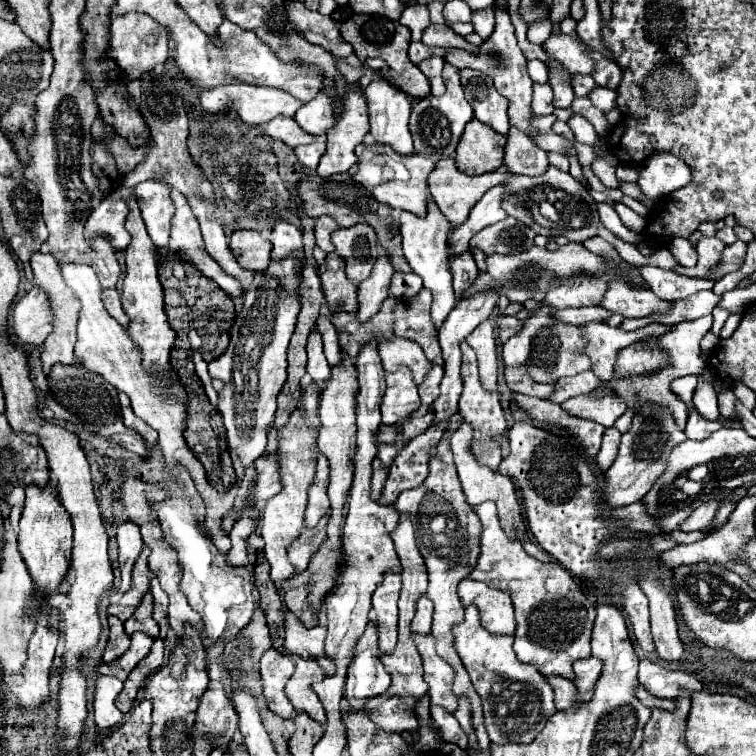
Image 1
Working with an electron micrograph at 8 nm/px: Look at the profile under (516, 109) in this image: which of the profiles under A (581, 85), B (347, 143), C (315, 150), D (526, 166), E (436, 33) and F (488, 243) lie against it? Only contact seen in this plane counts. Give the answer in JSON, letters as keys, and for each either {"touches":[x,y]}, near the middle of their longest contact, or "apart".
{"A":"apart","B":"apart","C":"apart","D":{"touches":[521,130]},"E":{"touches":[465,49]},"F":"apart"}

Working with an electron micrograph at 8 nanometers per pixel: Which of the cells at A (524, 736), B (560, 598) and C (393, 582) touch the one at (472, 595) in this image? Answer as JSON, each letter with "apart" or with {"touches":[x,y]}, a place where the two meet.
{"A":{"touches":[482,624]},"B":{"touches":[504,591]},"C":"apart"}

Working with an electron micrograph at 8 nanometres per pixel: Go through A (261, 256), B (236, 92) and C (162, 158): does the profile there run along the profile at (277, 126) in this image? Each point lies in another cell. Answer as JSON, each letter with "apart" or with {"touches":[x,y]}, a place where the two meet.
{"A":"apart","B":{"touches":[276,116]},"C":"apart"}

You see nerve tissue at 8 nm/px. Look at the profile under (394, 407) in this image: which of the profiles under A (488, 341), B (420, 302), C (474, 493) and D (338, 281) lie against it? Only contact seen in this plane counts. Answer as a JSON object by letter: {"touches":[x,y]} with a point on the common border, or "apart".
{"A":"apart","B":"apart","C":"apart","D":"apart"}

